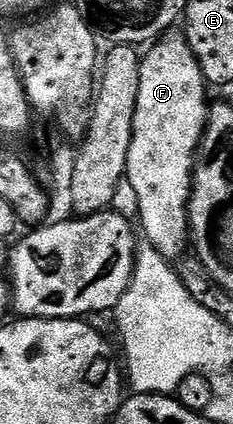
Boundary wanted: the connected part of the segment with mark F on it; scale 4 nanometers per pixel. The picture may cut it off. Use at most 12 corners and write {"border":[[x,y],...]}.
{"border":[[186,36],[140,60],[127,176],[146,244],[189,245],[209,92]]}

